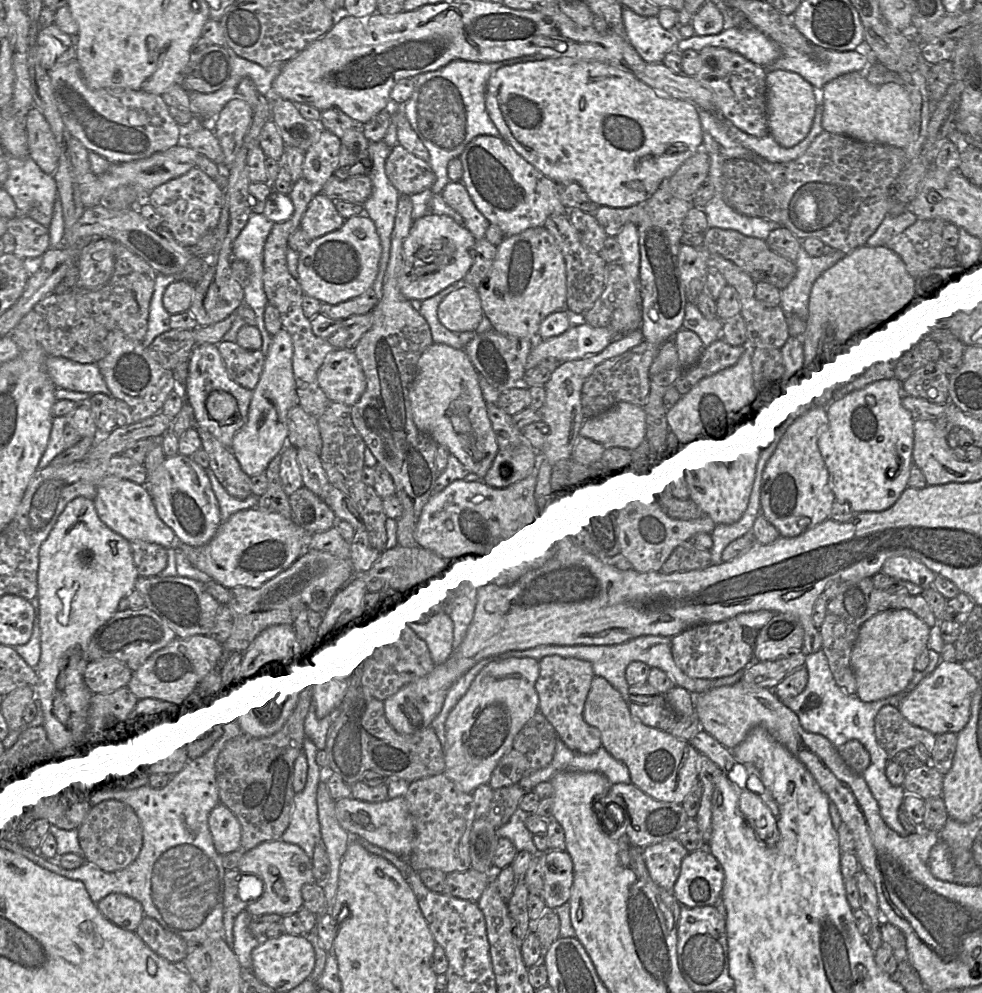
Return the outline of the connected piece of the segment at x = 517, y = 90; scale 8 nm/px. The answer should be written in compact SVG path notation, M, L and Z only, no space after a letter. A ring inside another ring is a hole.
M546 58L504 66L489 78L486 90L486 110L500 132L514 150L538 171L555 183L579 184L591 201L599 206L627 208L646 202L658 189L661 182L669 179L691 156L702 149L703 133L699 118L699 108L693 103L660 94L632 73L603 62L587 62L572 58Z

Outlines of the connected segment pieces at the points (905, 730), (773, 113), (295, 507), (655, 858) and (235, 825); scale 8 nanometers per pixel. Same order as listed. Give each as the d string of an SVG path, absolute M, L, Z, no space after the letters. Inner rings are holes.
M891 705L882 707L875 717L875 735L878 744L889 758L903 750L911 750L922 743L932 756L937 735L911 724L898 708Z
M787 70L766 72L769 135L785 148L790 148L800 143L811 130L819 94L819 91L795 72Z
M302 486L288 496L292 520L315 534L330 530L337 523L337 517L326 503L309 489Z
M678 839L665 840L642 850L651 879L667 891L672 891L680 874L682 860L688 853Z
M218 803L208 816L208 826L214 847L220 855L238 849L241 842L241 826L236 816L222 803Z

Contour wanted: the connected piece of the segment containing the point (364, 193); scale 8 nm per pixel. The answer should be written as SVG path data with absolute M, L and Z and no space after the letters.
M332 175L325 183L321 193L332 200L363 205L372 193L372 182L366 175L353 176L345 180Z

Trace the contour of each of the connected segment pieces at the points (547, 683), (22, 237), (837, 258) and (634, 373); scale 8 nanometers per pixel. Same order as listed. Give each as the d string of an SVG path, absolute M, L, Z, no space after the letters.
M551 655L539 661L540 672L535 684L539 698L538 711L555 729L565 745L576 752L591 754L602 746L599 730L589 725L583 716L584 705L595 677L592 665L584 660Z
M18 214L7 220L7 232L16 240L13 253L23 260L42 257L50 248L49 227L29 216Z
M803 240L801 241L801 246L799 249L799 254L795 263L796 265L796 274L793 280L789 285L780 291L781 293L781 304L785 317L797 315L801 320L806 321L807 327L807 318L809 312L809 298L810 293L813 287L814 282L828 269L840 262L845 254L836 250L832 254L823 255L821 257L811 257L803 246Z
M643 340L624 354L598 365L584 383L582 390L582 411L586 419L598 419L622 403L643 409L649 394L649 370L660 347L661 345Z

